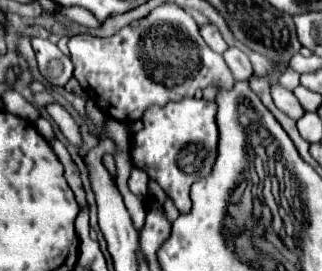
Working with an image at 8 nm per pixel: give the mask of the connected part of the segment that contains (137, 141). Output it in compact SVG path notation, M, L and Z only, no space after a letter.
M185 98L165 106L151 106L143 116L143 130L131 138L131 160L145 170L173 200L181 214L191 210L189 188L199 178L207 176L217 158L217 104L203 98Z

